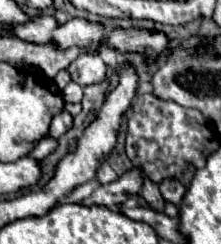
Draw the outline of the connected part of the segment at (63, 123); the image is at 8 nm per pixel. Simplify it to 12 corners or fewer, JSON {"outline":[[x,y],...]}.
{"outline":[[70,113],[54,115],[48,137],[58,139],[72,127]]}

